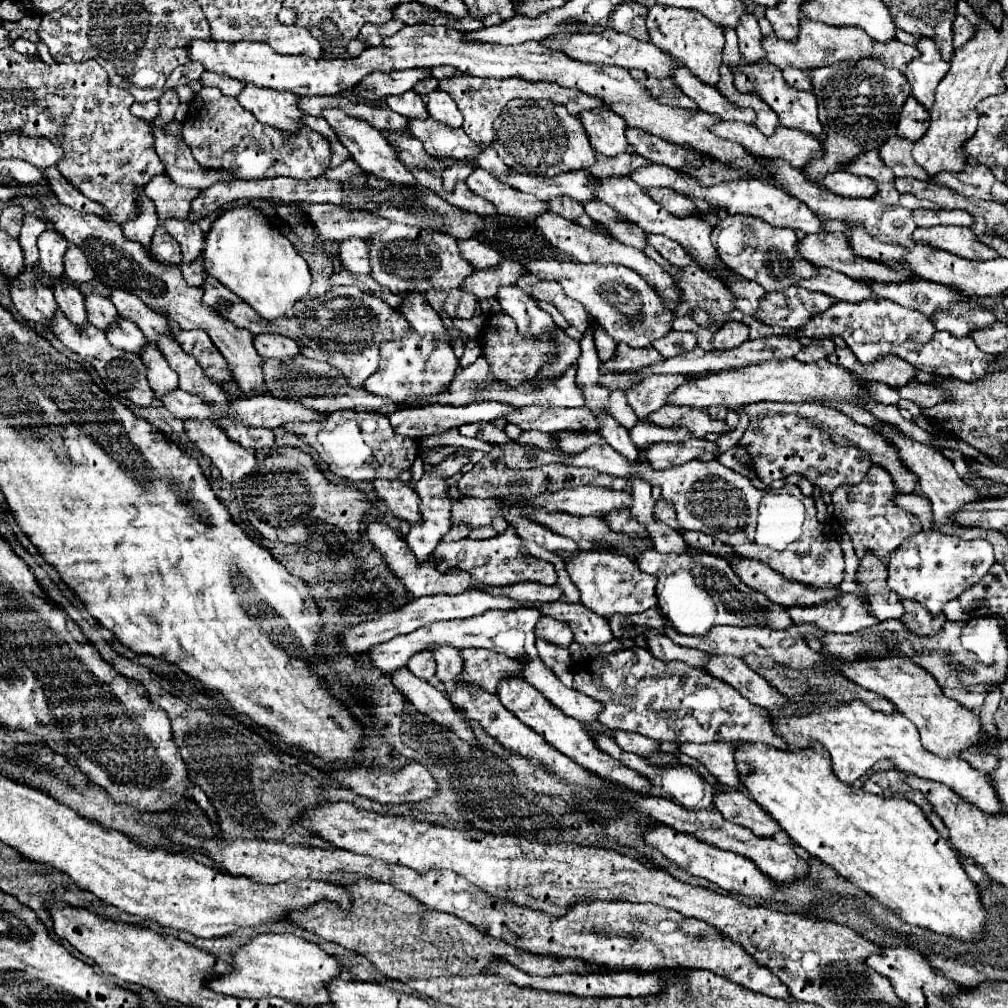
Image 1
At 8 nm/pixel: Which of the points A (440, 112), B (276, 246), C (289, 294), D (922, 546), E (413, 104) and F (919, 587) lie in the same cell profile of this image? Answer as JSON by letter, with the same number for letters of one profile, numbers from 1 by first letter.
{"A":1,"B":2,"C":2,"D":3,"E":4,"F":3}

